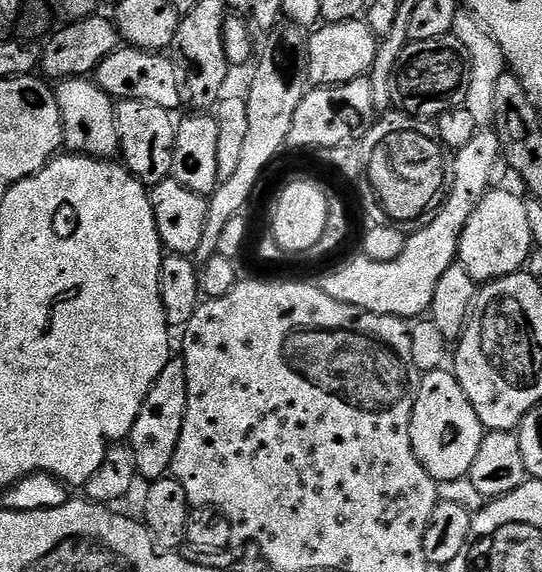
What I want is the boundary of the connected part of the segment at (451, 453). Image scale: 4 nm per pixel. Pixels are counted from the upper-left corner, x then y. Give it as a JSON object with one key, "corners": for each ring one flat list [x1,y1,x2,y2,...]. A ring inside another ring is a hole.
{"corners":[[442,368,421,376,418,399,414,403,414,415,410,419,410,439,414,455,436,482,458,479,471,474,472,464,478,456,478,447,482,447,485,432,484,424,478,419,474,407,470,407,470,399,466,399,466,391,462,391,455,372]]}

